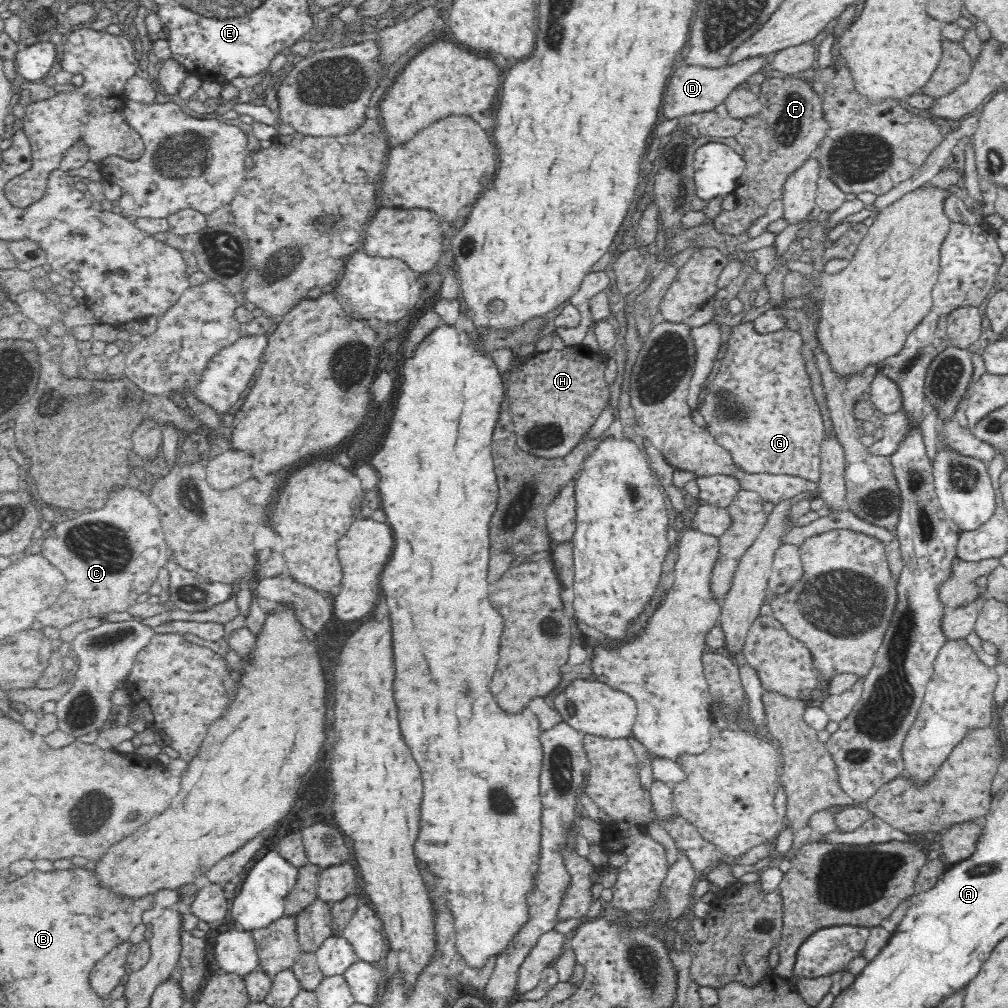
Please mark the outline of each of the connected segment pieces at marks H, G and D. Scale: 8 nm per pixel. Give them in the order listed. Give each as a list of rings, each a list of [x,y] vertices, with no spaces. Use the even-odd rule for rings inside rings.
[[[584,345],[524,357],[511,372],[507,388],[518,447],[539,457],[556,458],[582,444],[582,436],[594,428],[599,413],[607,407],[606,365],[607,358]]]
[[[744,320],[734,328],[730,328],[727,347],[728,352],[720,362],[720,369],[713,380],[705,384],[705,397],[702,406],[698,408],[706,419],[708,432],[718,444],[730,451],[734,461],[746,472],[785,474],[815,483],[819,479],[821,461],[819,449],[825,439],[824,427],[820,415],[821,409],[814,400],[810,378],[805,369],[805,360],[800,351],[802,348],[800,333],[762,335],[753,329],[752,322]]]
[[[761,54],[748,57],[732,66],[720,69],[706,69],[698,66],[682,66],[674,70],[670,76],[670,84],[666,88],[664,114],[666,118],[683,120],[685,115],[704,112],[716,108],[735,90],[736,85],[747,81],[753,74],[759,73],[768,64],[768,56]]]

